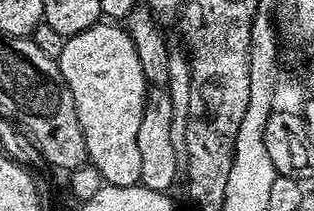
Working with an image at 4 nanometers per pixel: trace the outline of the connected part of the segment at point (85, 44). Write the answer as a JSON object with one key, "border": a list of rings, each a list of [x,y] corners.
{"border":[[[101,22],[65,39],[59,58],[60,73],[74,98],[74,110],[78,110],[78,122],[82,126],[82,138],[86,138],[87,163],[102,174],[105,184],[134,186],[140,183],[142,157],[138,154],[138,126],[142,126],[144,103],[150,94],[148,79],[142,74],[138,62],[138,50],[130,42],[127,31],[116,22]]]}

